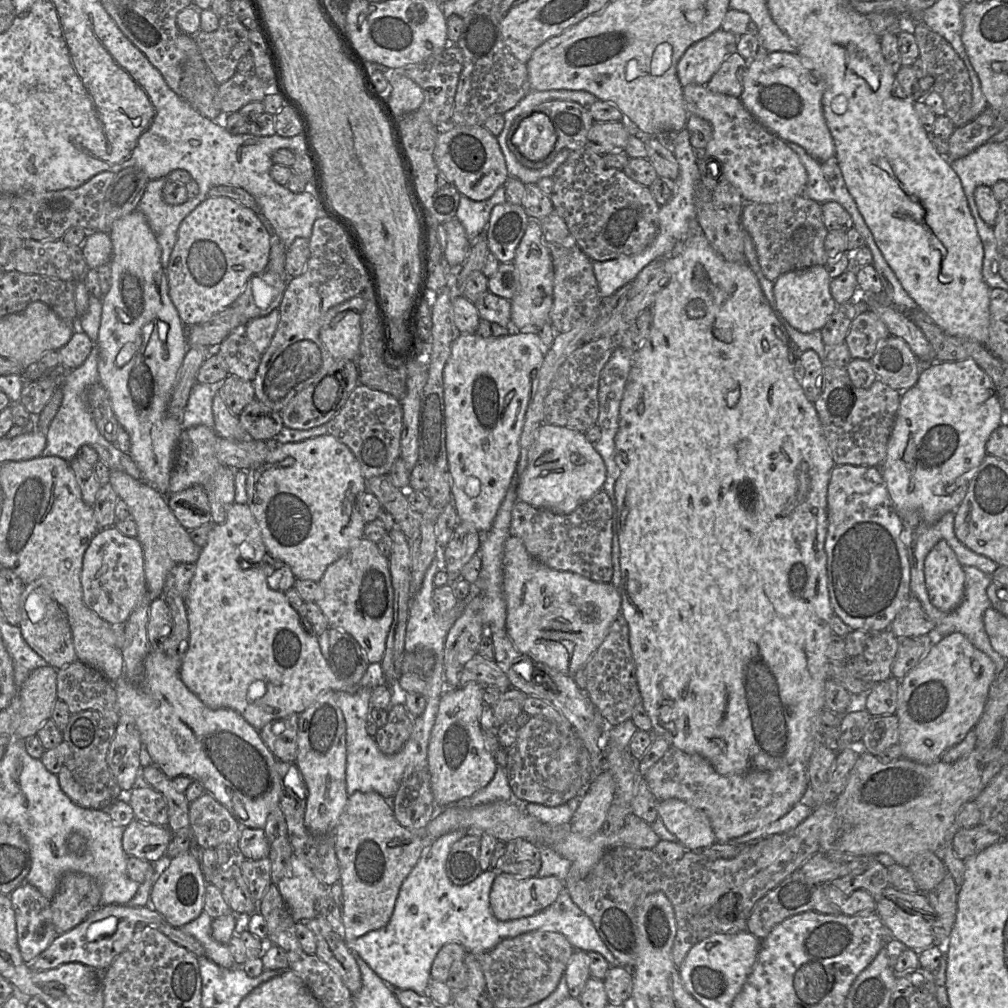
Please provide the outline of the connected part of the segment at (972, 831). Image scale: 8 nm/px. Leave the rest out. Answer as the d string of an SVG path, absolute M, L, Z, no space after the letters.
M977 825L958 829L953 837L952 847L955 855L964 861L1000 840L1002 839L998 834Z

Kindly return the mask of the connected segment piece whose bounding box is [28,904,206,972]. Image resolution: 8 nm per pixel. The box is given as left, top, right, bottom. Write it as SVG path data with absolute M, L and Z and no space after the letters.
M109 904L96 908L79 925L57 936L51 945L28 965L34 971L47 971L67 963L78 962L98 972L105 972L131 942L134 933L141 931L147 925L156 928L176 944L188 949L196 957L205 956L205 949L198 940L182 931L180 927L169 925L162 915L151 906L129 907Z

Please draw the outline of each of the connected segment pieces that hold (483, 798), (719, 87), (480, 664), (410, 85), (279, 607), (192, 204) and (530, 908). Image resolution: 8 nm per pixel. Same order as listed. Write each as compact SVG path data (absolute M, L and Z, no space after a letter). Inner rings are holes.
M499 766L493 779L485 788L451 806L475 807L496 801L516 801L508 782L506 768Z
M736 51L723 61L705 86L714 93L739 98L743 91L742 80L747 68L748 61Z
M476 653L463 667L459 686L464 686L468 683L478 683L482 686L492 686L500 689L503 692L512 688L511 682L495 660L487 658Z
M382 72L392 87L387 97L389 105L397 116L404 116L416 111L424 100L422 89L411 79L402 74Z
M234 502L227 511L225 522L222 524L212 525L206 545L201 548L199 558L195 563L195 572L190 581L188 592L184 597L189 629L188 646L179 665L179 677L181 681L205 706L213 710L220 708L232 709L239 713L258 731L260 731L271 720L285 718L292 714L301 714L316 701L320 694L325 691L332 690L334 692L355 693L361 687L374 688L379 684L386 684L384 681L380 680L378 671L373 671L370 663L368 671L358 685L350 685L336 677L327 660L321 653L318 636L308 634L305 631L301 624L298 612L290 605L285 594L279 590L273 589L268 584L268 579L264 572L258 567L258 564L262 561L266 553L267 550L262 540L260 528L249 506L247 504L238 504ZM243 543L248 543L252 547L252 552L246 552L245 550L241 551L240 546ZM241 557L250 562L251 567L249 569L243 569L240 566L239 560L242 559Z
M167 178L149 180L142 199L140 200L137 210L142 212L154 232L156 239L161 247L161 263L166 270L169 259L177 241L178 229L183 219L199 205L199 195L179 205L168 204L163 199L163 187Z
M496 873L490 892L493 915L500 921L532 916L555 902L565 888L555 876L519 878Z

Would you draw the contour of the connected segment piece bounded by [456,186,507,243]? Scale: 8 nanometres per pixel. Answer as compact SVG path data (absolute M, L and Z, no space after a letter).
M499 187L494 194L483 201L474 201L461 194L456 218L463 225L470 243L486 231L494 206L506 203L505 188Z

